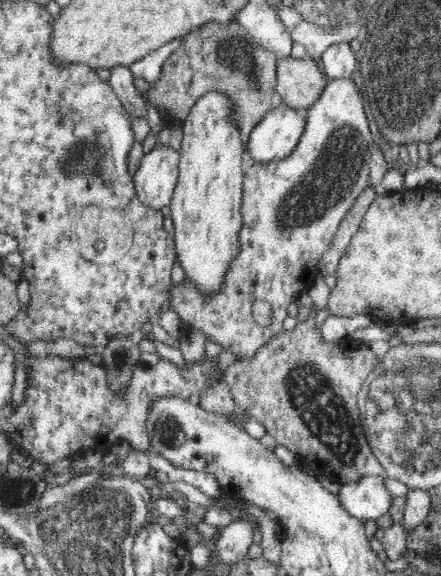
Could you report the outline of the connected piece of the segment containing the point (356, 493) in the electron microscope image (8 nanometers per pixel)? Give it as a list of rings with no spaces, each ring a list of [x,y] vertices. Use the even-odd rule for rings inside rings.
[[[366,476],[355,482],[345,482],[340,491],[340,504],[348,514],[362,521],[376,521],[389,513],[394,496],[388,492],[385,476]]]

